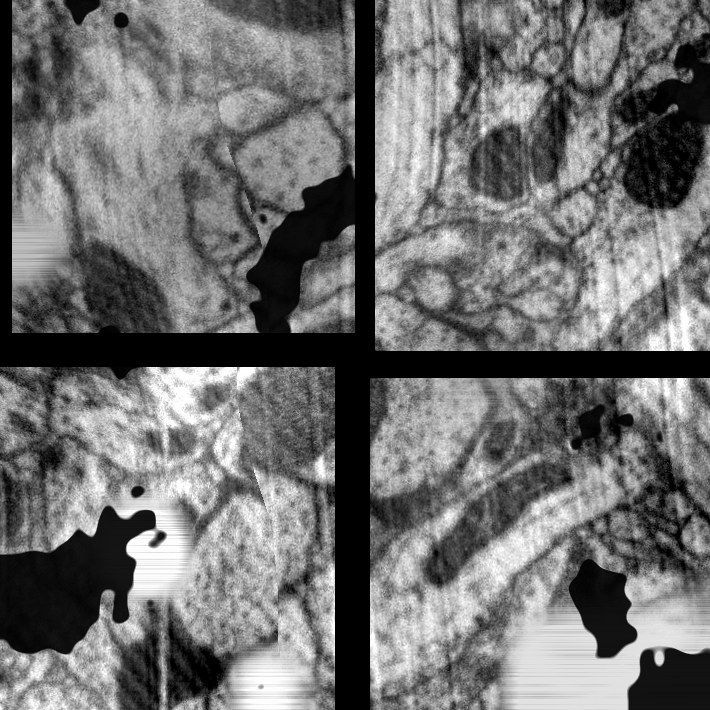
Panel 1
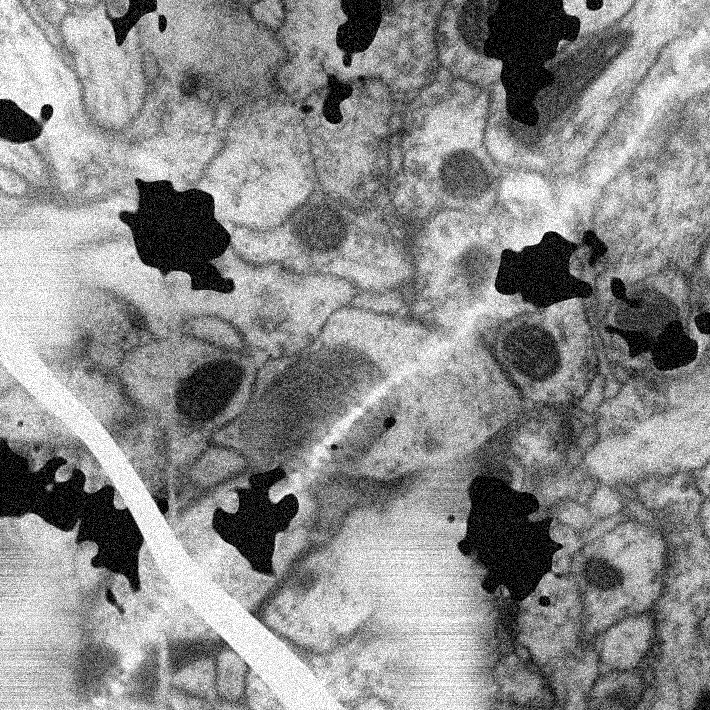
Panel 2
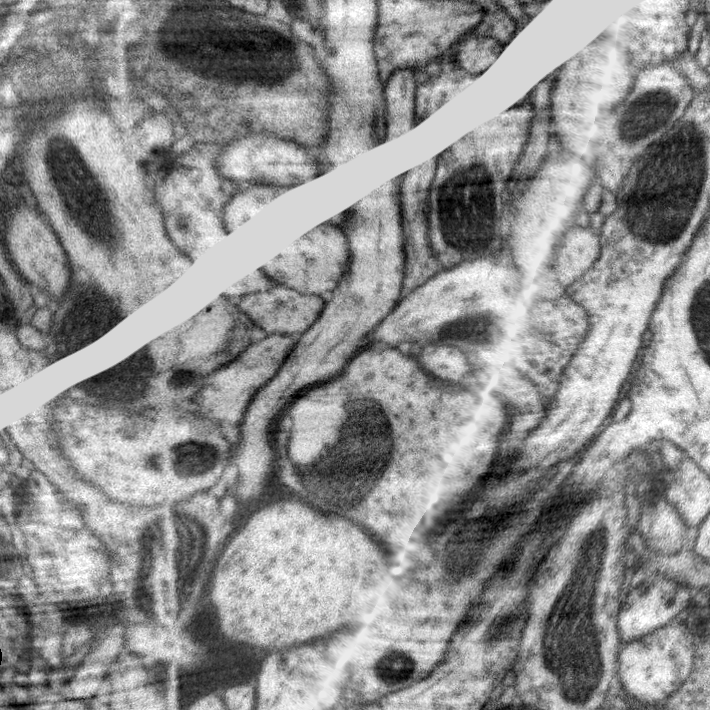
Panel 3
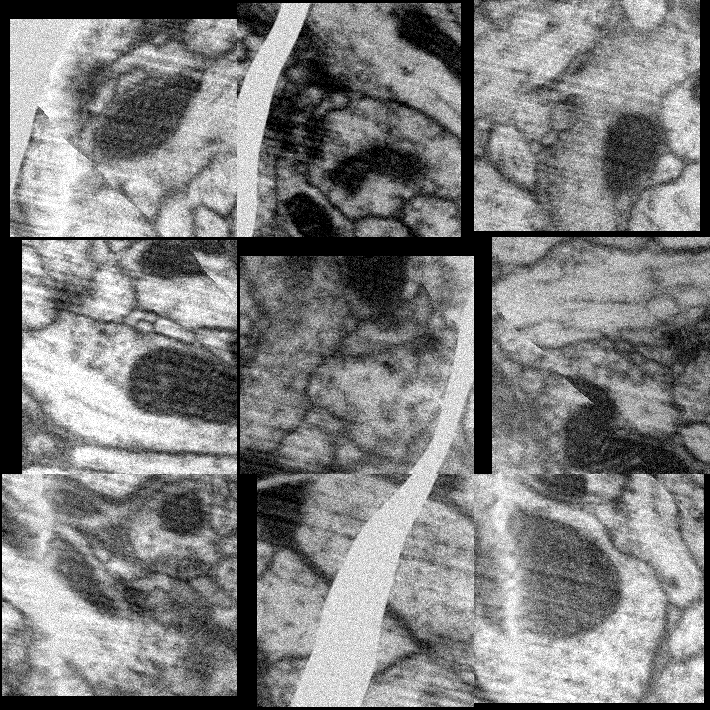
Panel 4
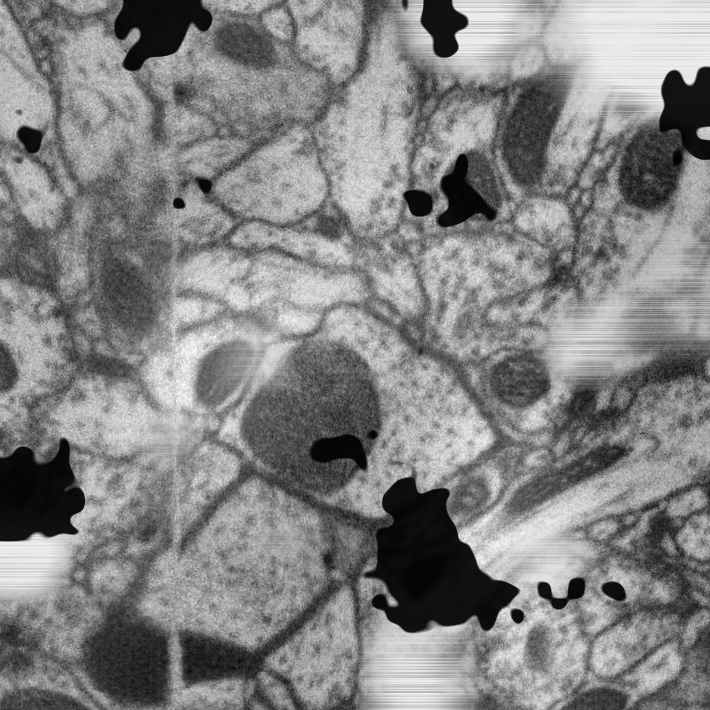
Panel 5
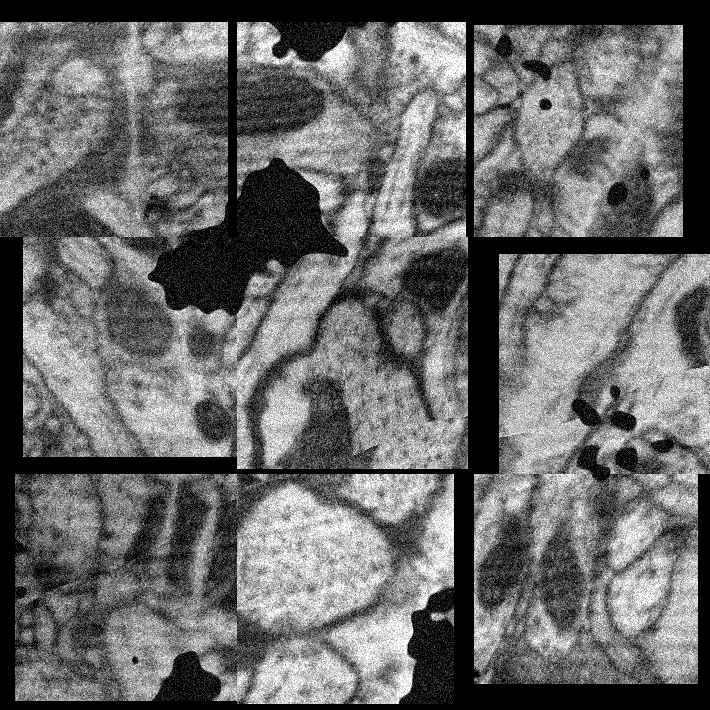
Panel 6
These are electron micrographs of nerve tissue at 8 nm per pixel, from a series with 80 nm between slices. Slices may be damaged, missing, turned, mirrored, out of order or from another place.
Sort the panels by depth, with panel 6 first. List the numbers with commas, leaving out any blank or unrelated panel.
6, 3, 1, 4, 5, 2

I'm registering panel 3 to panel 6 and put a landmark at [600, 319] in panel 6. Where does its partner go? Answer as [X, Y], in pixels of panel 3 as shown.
[620, 317]

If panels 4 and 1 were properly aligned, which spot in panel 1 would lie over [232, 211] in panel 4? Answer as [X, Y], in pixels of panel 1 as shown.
[247, 231]

